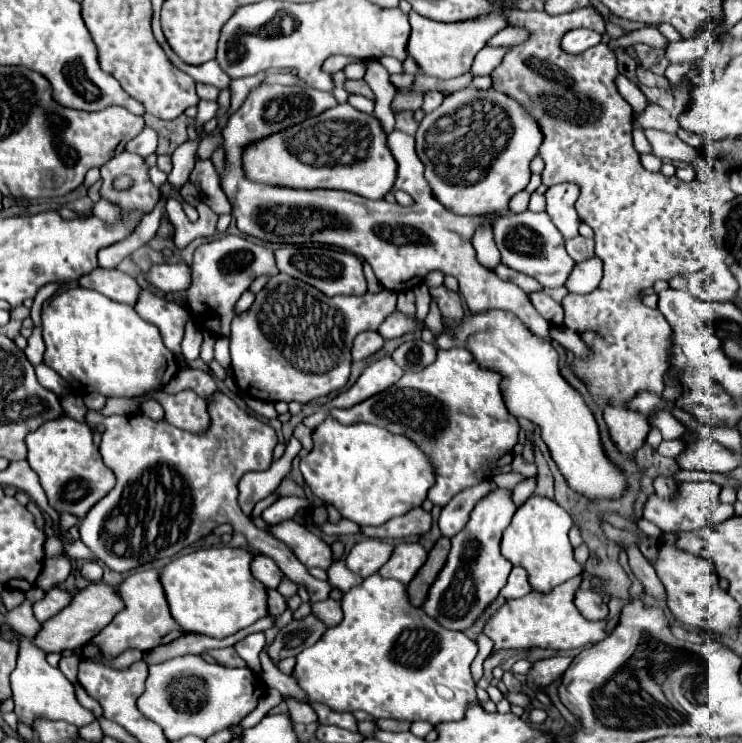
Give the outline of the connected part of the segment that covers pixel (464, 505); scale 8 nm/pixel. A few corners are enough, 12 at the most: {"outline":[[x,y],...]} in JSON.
{"outline":[[490,480],[458,492],[440,512],[442,536],[452,538],[484,494],[494,490]]}

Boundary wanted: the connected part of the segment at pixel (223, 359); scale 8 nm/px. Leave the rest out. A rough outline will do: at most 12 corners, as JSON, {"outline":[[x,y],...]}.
{"outline":[[218,336],[214,358],[224,368],[230,368],[228,338]]}

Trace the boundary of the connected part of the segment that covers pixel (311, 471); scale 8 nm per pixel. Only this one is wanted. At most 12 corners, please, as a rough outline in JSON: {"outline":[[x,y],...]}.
{"outline":[[332,416],[300,460],[360,526],[422,506],[436,482],[410,438]]}

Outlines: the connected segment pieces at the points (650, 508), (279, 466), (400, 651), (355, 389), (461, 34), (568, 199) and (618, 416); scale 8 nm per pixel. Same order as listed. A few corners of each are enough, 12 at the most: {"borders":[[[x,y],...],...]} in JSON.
{"borders":[[[682,482],[676,500],[652,494],[644,518],[662,532],[704,528],[722,486]],[[290,438],[284,454],[264,472],[248,472],[238,483],[238,504],[246,516],[272,494],[302,450]],[[372,574],[296,656],[310,702],[432,726],[476,642]],[[390,356],[370,364],[356,384],[322,408],[350,408],[400,380]],[[410,12],[408,54],[440,80],[462,76],[502,14],[442,24]],[[561,183],[546,190],[546,210],[564,238],[578,236],[574,210],[580,188]],[[606,406],[604,420],[624,454],[642,448],[648,416],[626,406]]]}

